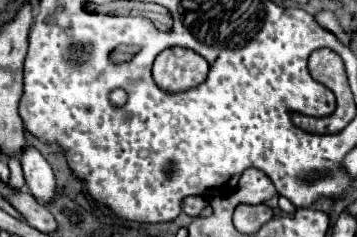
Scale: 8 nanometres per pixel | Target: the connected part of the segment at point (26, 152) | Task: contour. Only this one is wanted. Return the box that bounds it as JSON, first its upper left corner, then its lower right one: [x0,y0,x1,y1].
[19,146,55,202]

